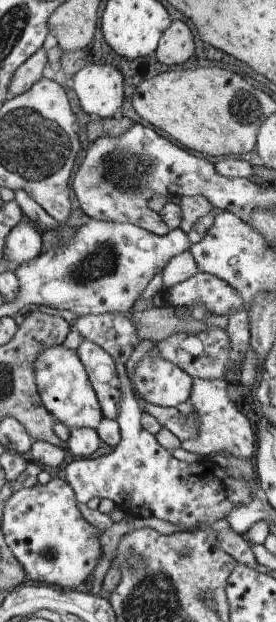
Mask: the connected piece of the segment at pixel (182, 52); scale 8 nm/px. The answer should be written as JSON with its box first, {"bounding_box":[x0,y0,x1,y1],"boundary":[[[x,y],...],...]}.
{"bounding_box":[156,20,194,64],"boundary":[[[180,20],[170,24],[170,32],[162,36],[162,48],[156,51],[156,60],[162,64],[182,64],[194,56],[194,42],[192,42],[192,32],[188,26]]]}

